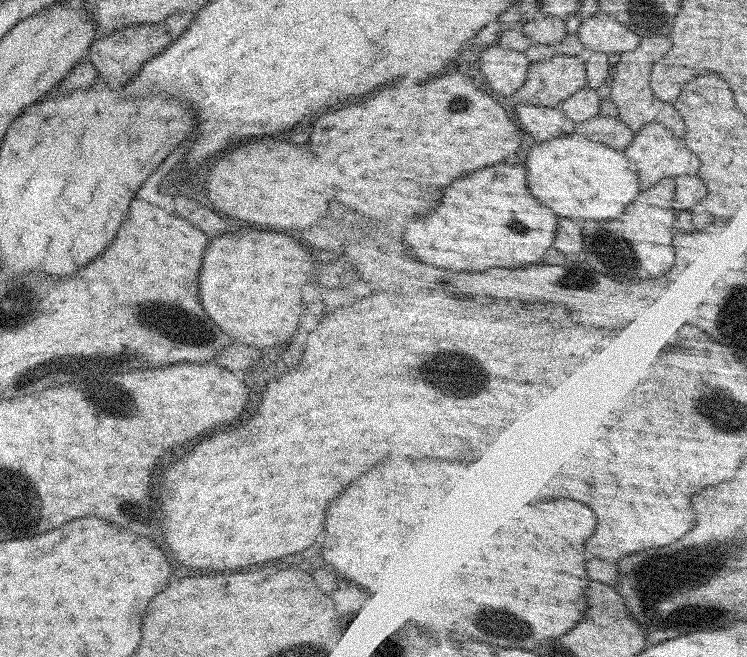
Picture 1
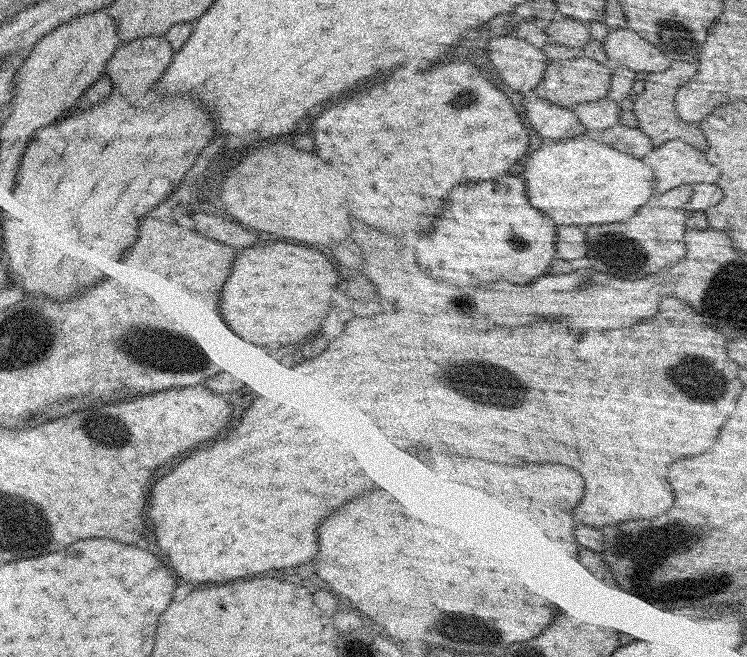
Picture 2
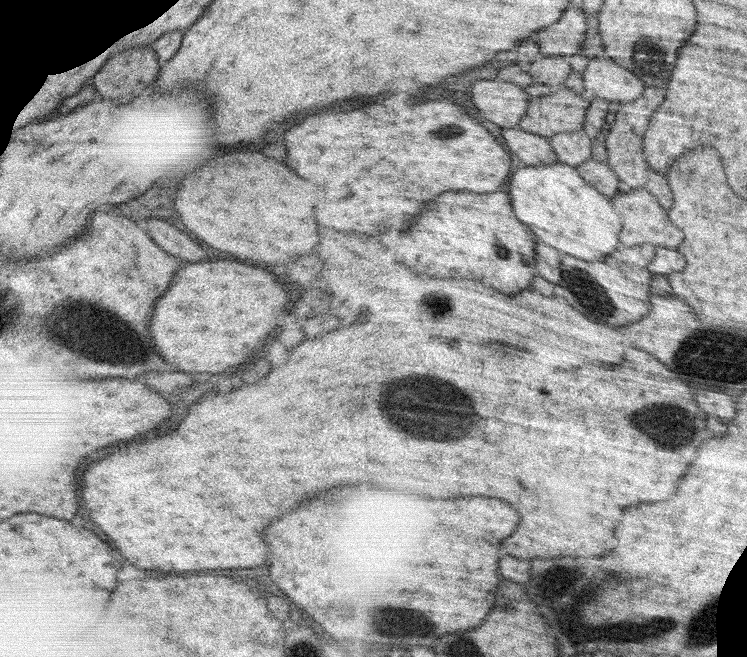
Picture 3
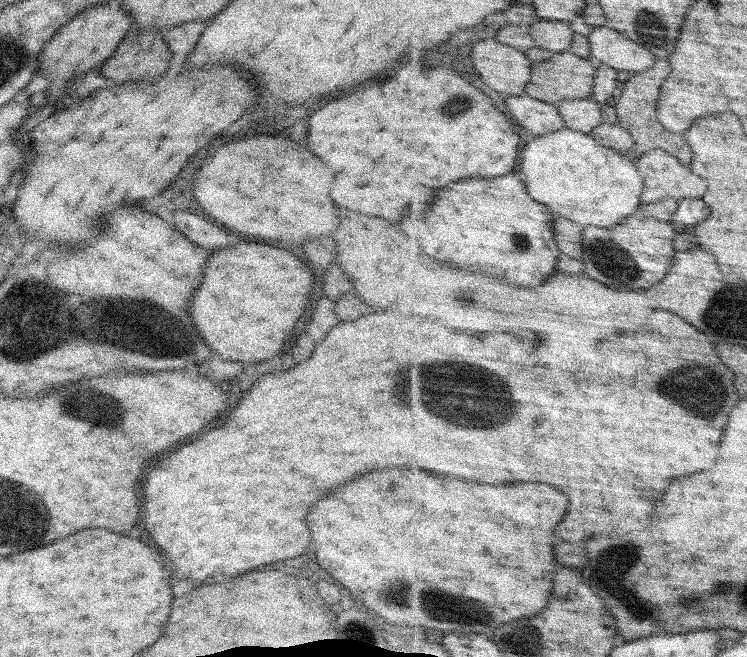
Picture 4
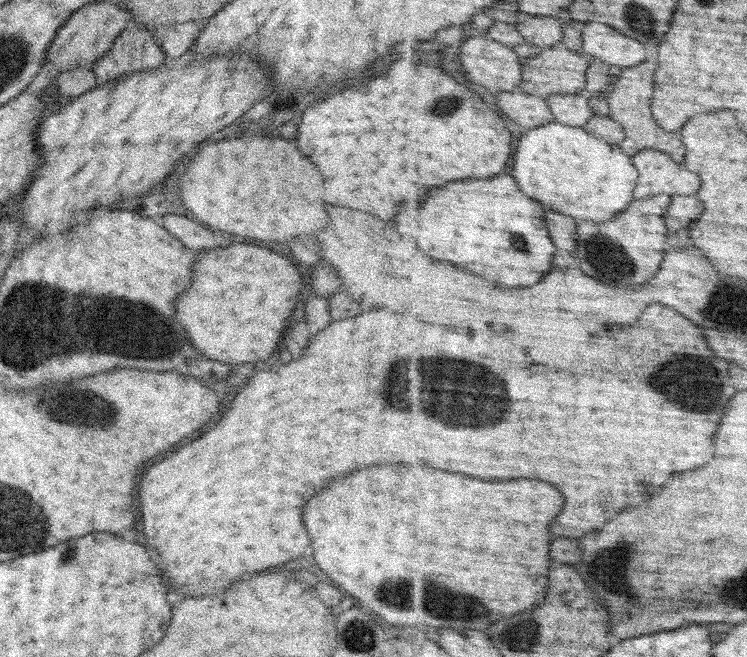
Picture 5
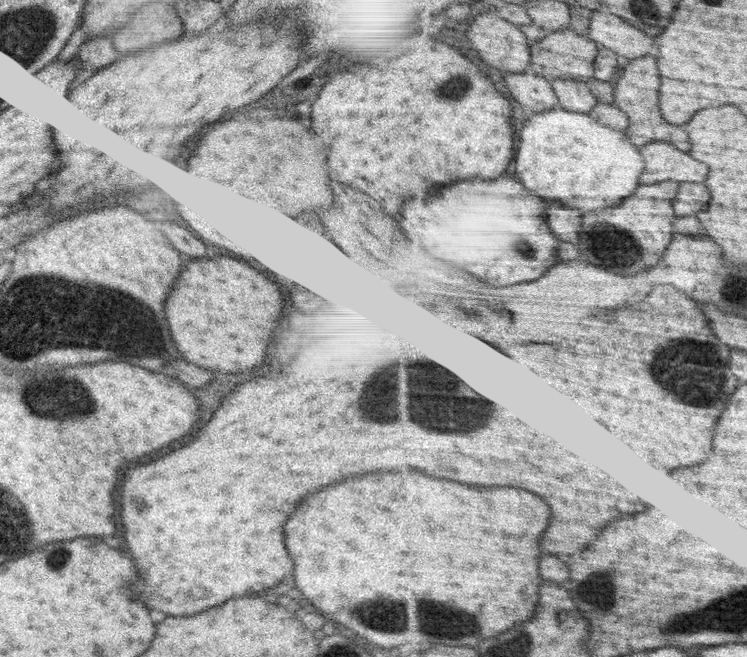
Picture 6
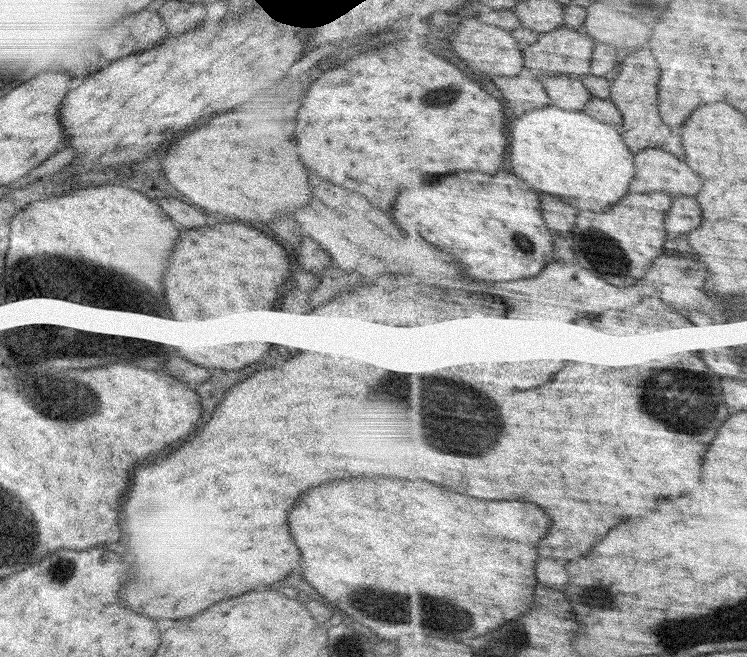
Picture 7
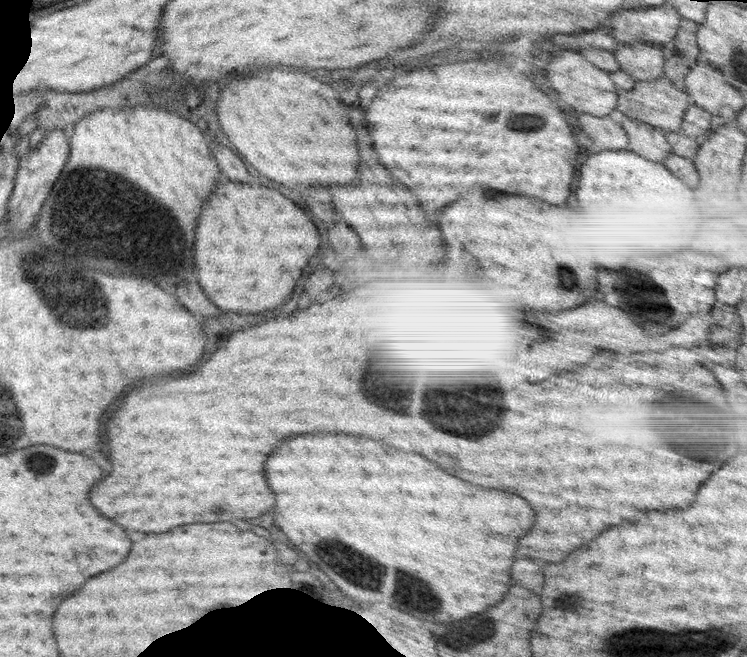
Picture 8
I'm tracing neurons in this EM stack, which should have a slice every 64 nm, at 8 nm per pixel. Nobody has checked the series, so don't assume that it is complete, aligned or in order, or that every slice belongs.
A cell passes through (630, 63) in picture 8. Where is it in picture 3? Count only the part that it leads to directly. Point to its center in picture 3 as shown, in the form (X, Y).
(555, 70)

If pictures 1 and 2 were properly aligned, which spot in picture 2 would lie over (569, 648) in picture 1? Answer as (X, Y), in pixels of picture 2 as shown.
(545, 652)

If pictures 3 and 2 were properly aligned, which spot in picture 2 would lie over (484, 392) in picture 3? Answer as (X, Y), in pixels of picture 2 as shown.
(524, 367)

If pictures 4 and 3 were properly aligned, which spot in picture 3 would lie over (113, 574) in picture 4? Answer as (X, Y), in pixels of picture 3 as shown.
(53, 553)

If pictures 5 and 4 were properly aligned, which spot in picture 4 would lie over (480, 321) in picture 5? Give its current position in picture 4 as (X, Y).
(482, 323)

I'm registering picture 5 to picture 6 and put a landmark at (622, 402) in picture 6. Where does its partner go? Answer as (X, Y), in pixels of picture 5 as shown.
(616, 416)

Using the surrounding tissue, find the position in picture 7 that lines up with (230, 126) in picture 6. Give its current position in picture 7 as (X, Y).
(216, 131)

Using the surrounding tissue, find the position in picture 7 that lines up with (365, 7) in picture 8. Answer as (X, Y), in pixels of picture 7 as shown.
(269, 23)

